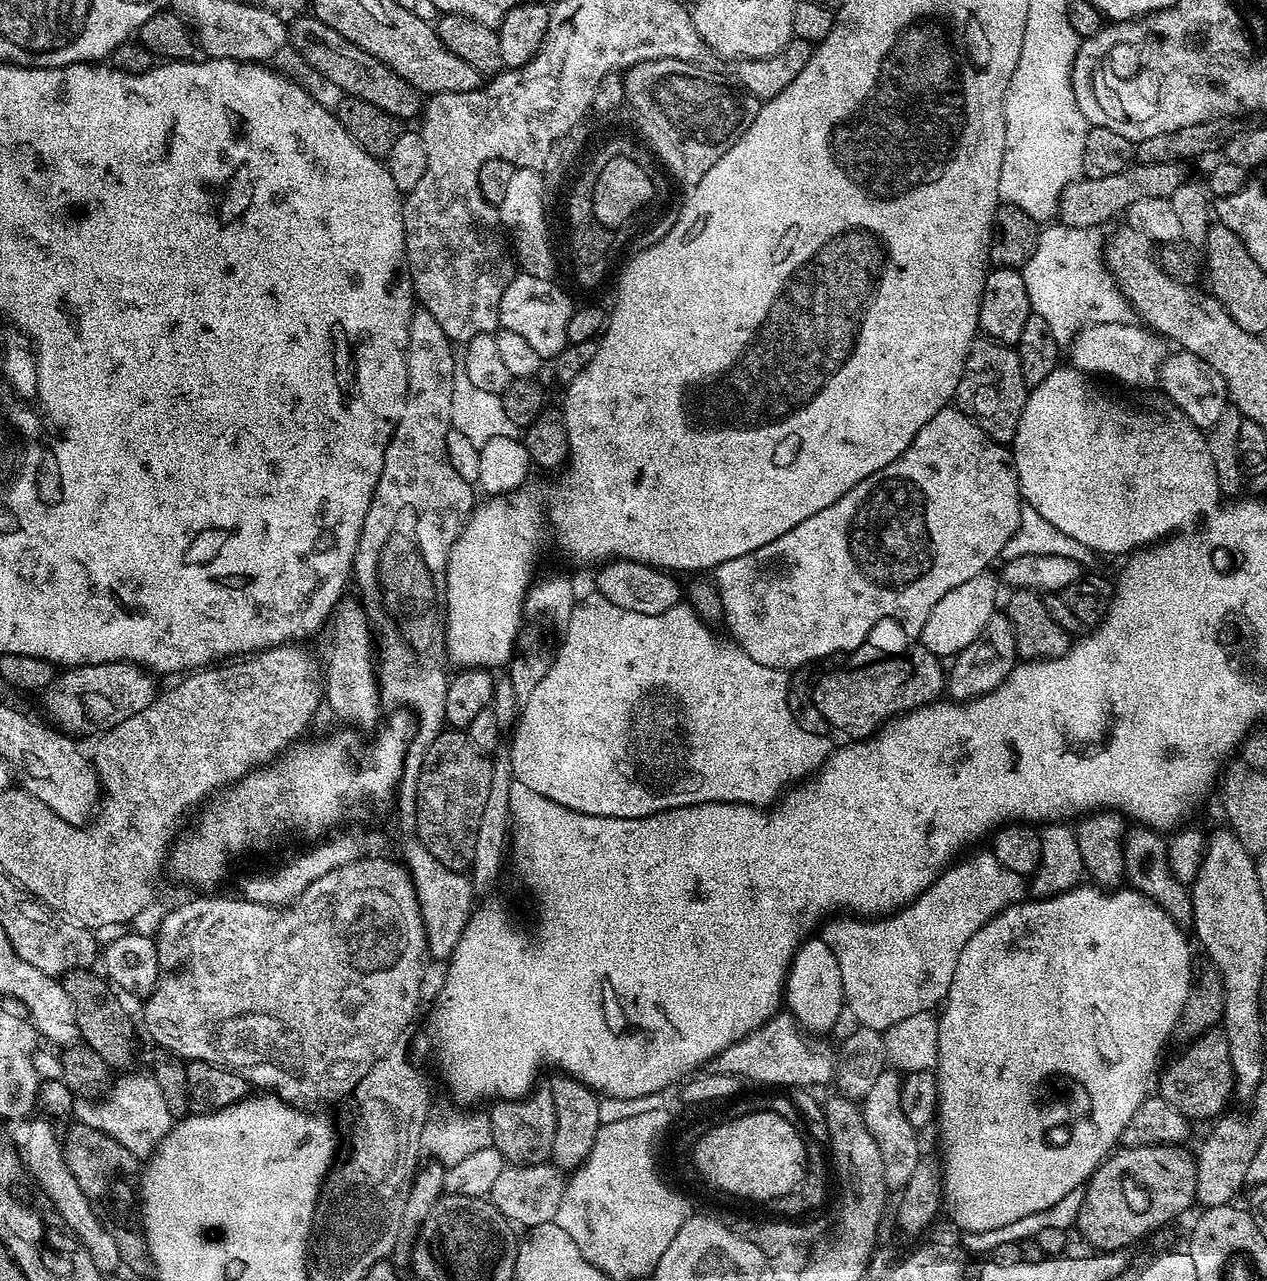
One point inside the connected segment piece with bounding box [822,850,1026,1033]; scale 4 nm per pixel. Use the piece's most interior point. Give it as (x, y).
(895, 966)

